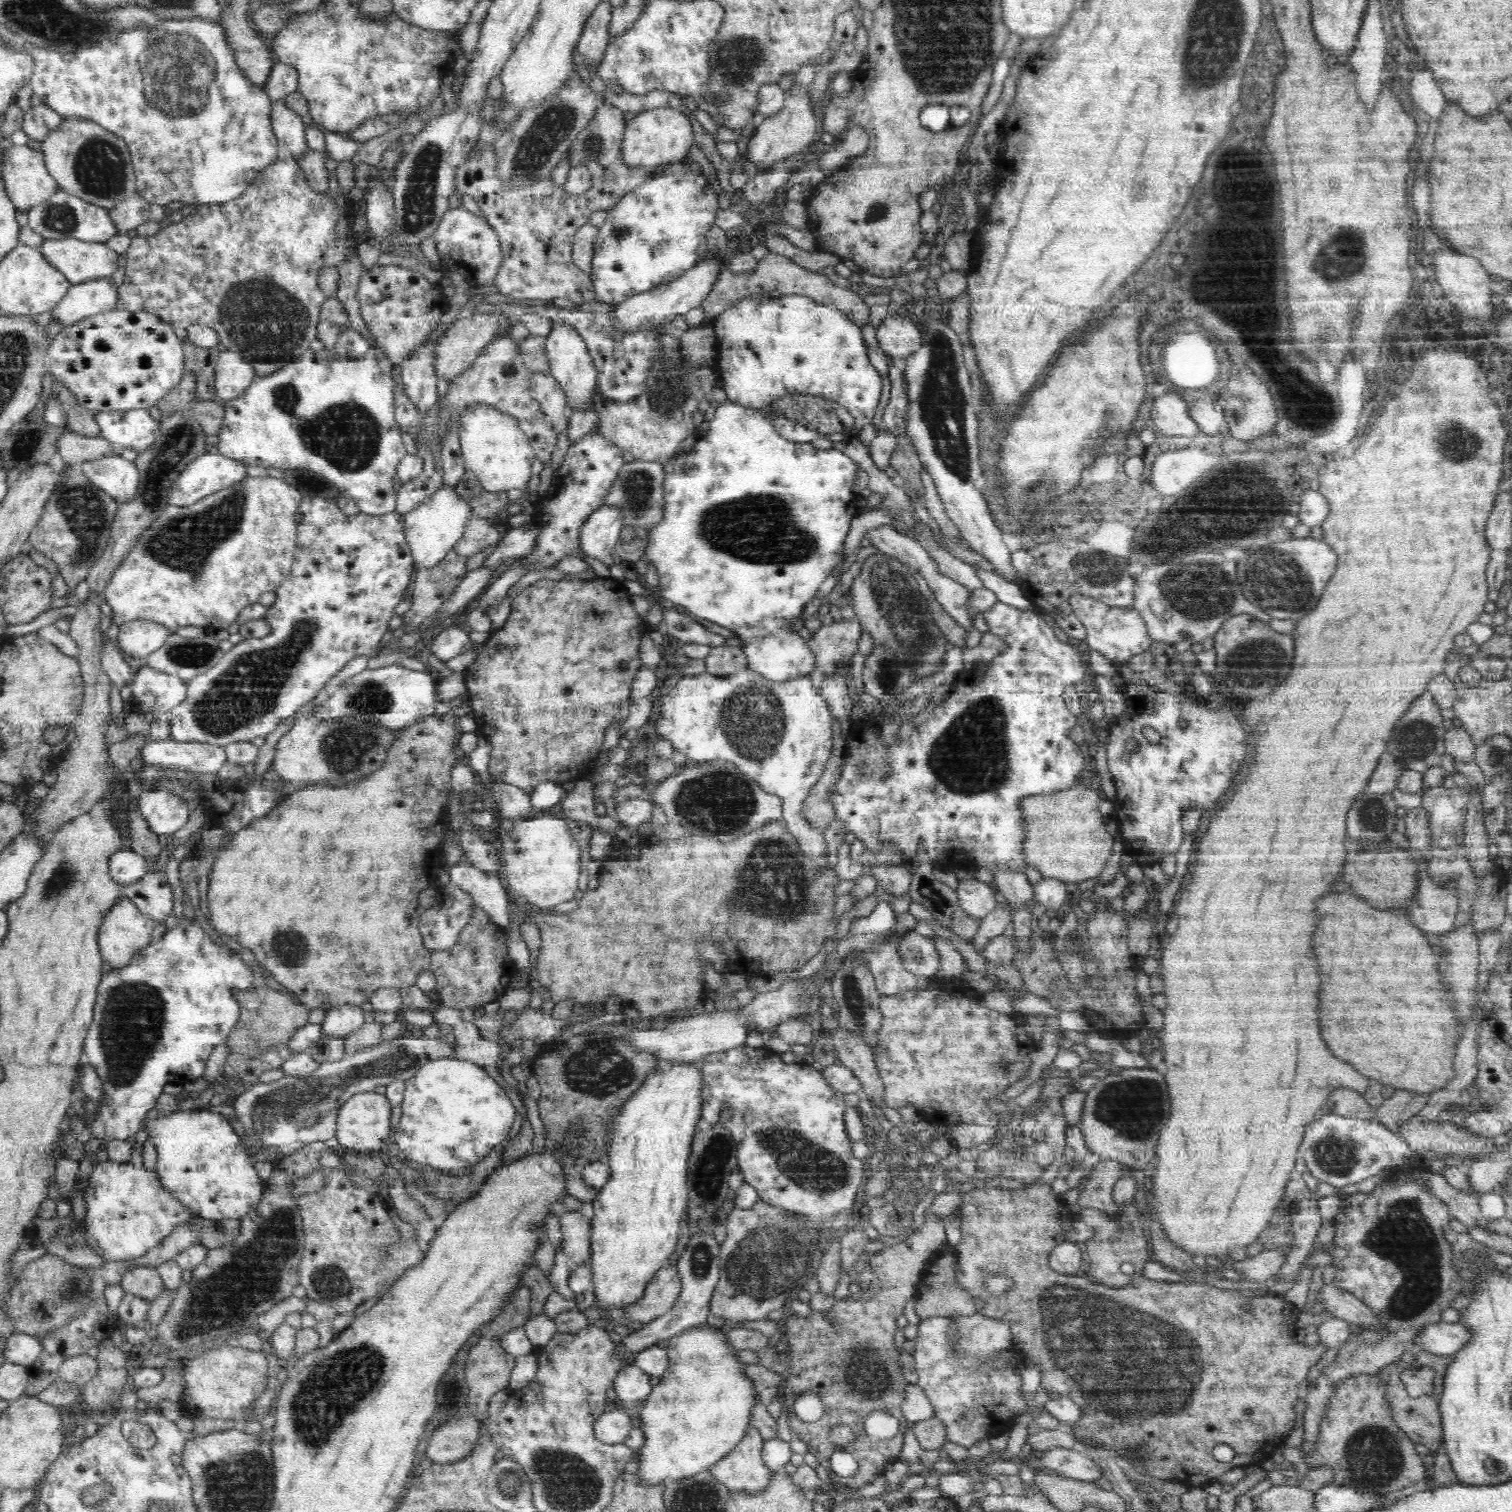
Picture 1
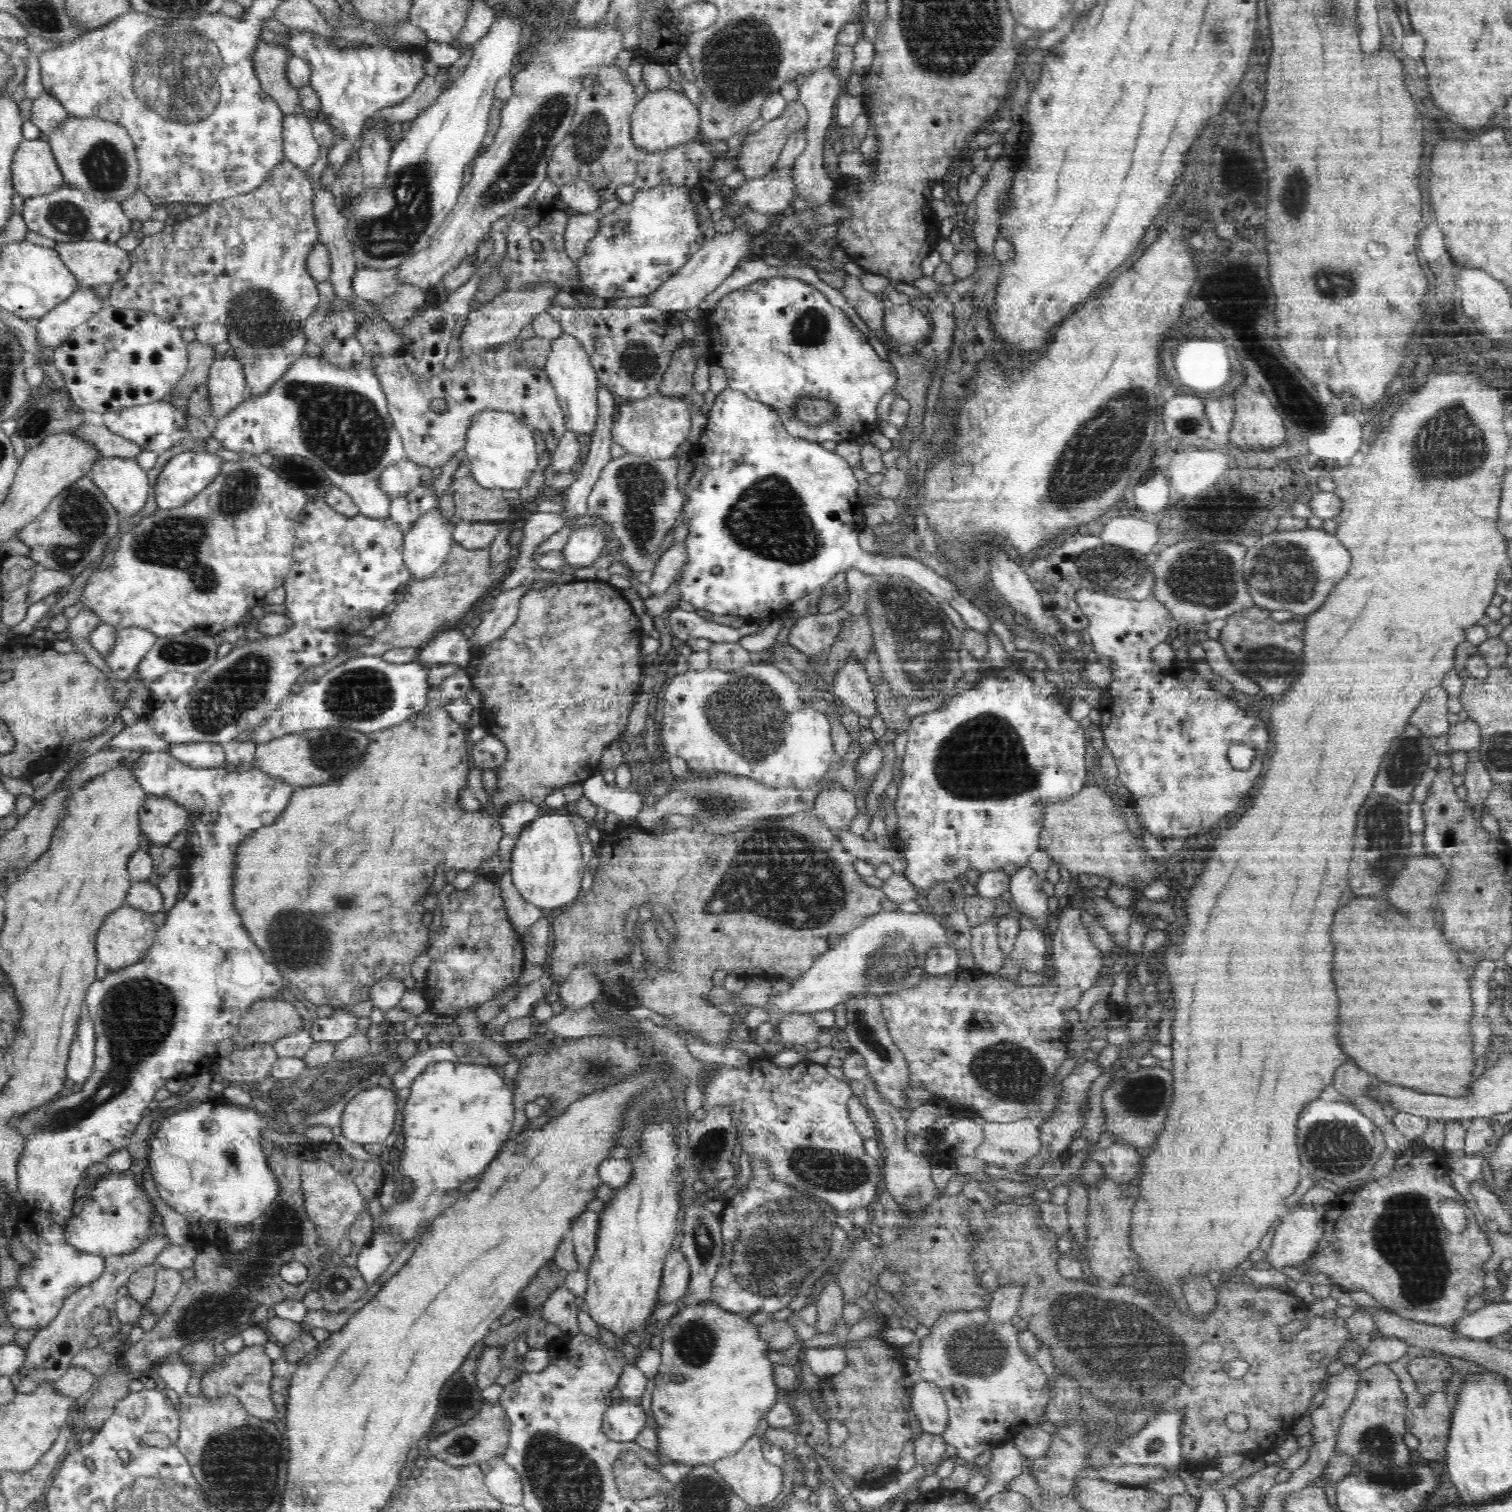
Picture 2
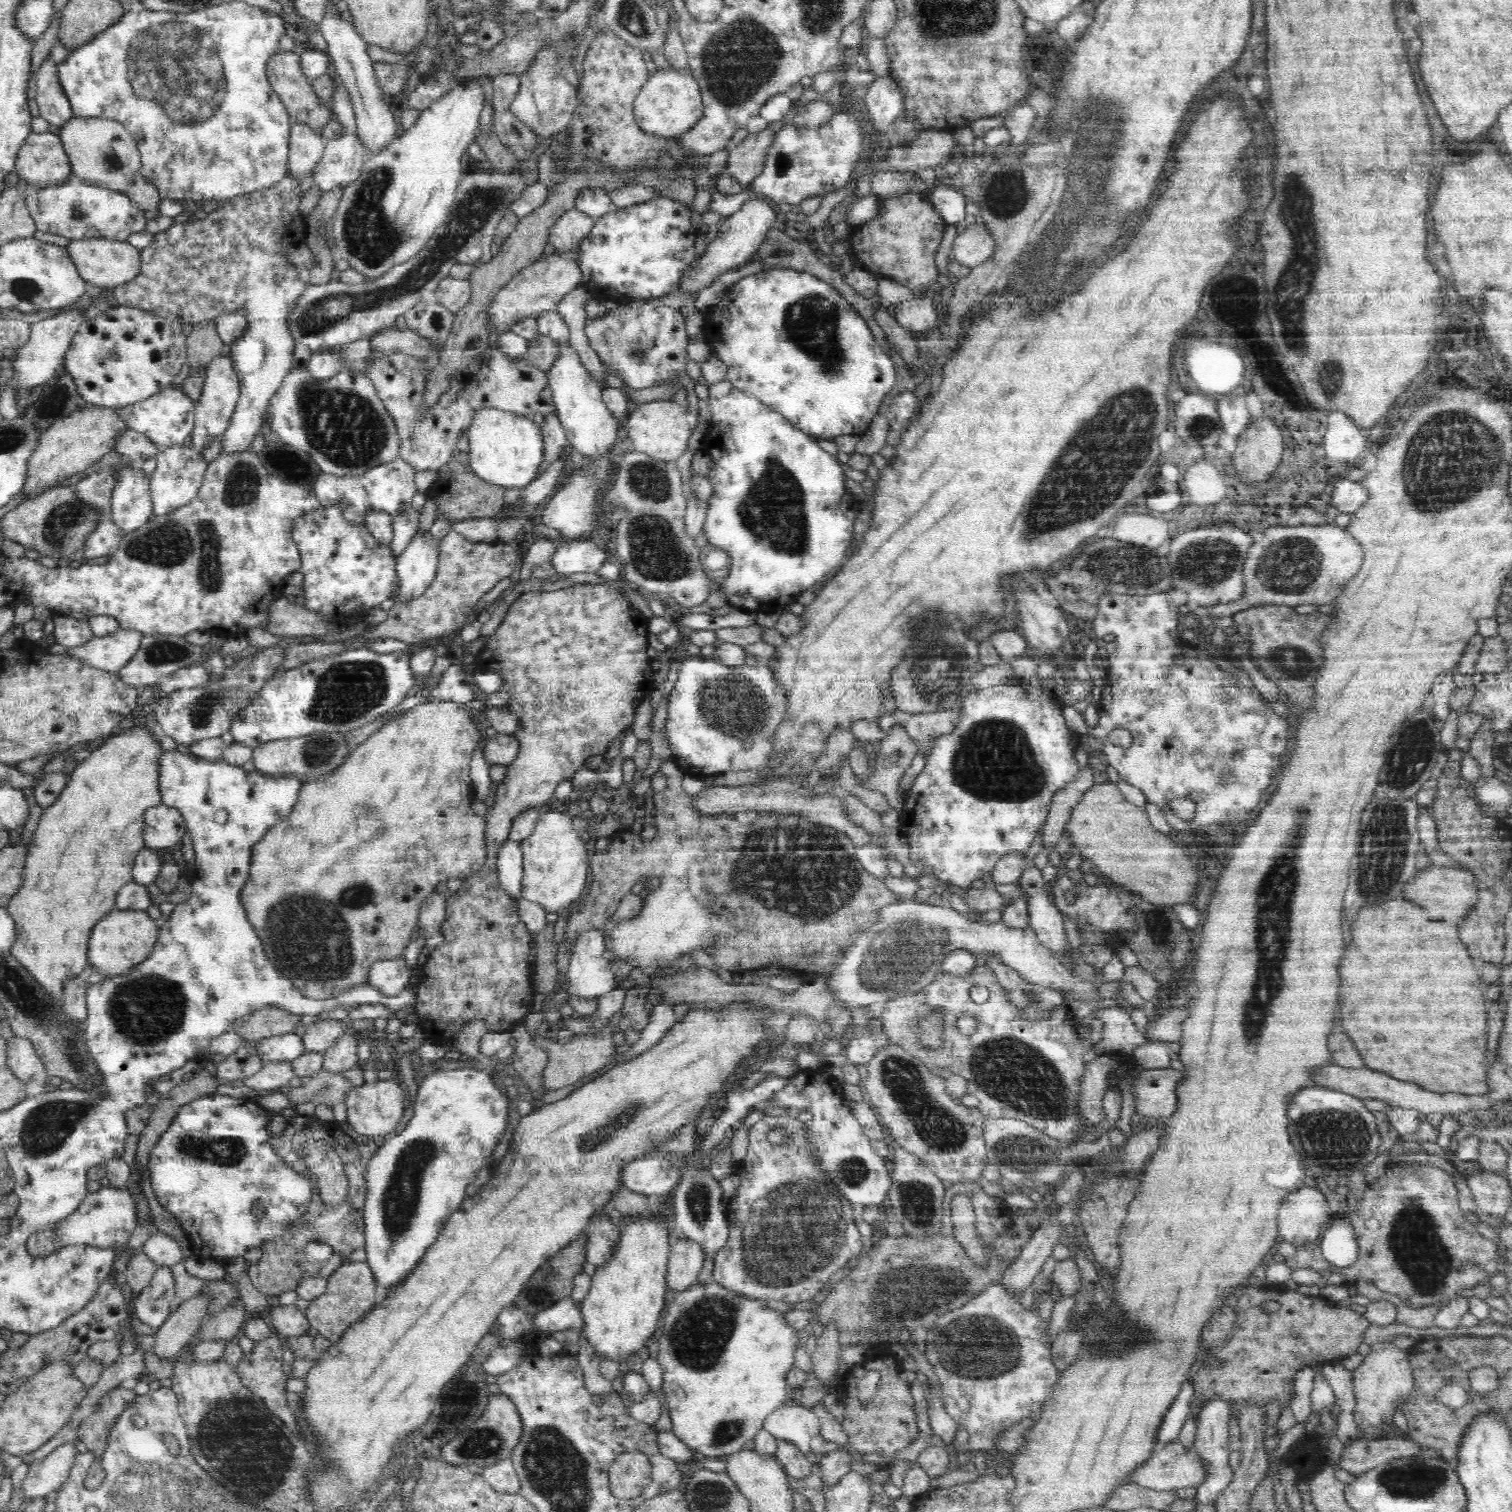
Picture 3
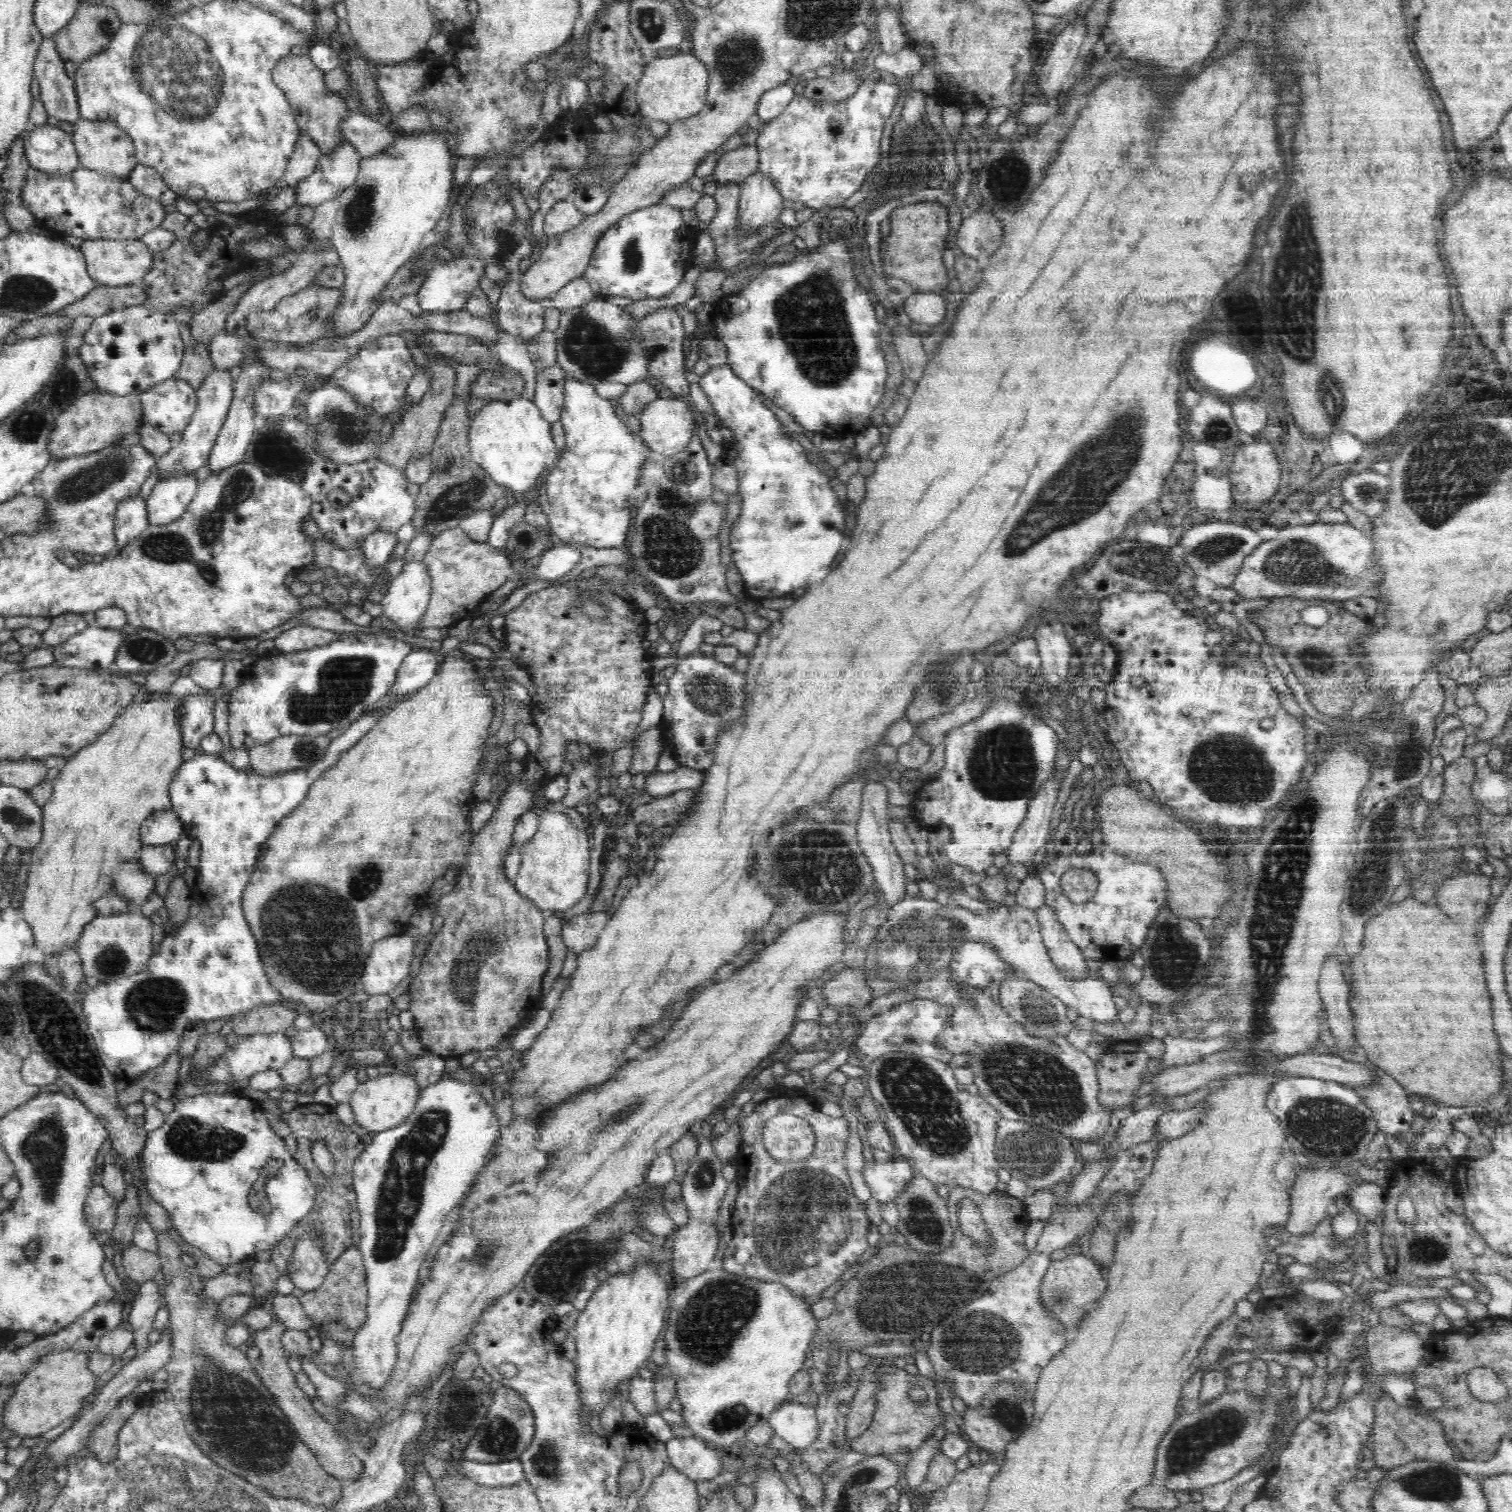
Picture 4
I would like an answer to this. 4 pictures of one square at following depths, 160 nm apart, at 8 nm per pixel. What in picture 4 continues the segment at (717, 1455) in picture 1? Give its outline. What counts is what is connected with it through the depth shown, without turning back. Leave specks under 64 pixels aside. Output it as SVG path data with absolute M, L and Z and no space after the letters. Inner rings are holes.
M723 1268L715 1271L704 1271L694 1278L672 1283L671 1297L672 1301L669 1302L670 1318L668 1318L668 1328L664 1334L664 1344L666 1345L664 1368L667 1373L672 1374L672 1379L676 1381L676 1387L678 1387L678 1400L682 1404L682 1410L679 1413L694 1437L700 1438L724 1453L737 1452L741 1450L741 1444L746 1439L744 1438L746 1432L760 1420L768 1420L770 1413L775 1408L790 1399L789 1385L791 1379L804 1369L803 1364L810 1356L811 1340L816 1334L819 1320L814 1319L814 1315L810 1312L810 1305L804 1303L803 1297L796 1295L790 1287L786 1287L780 1282L768 1281L768 1279L735 1274Z

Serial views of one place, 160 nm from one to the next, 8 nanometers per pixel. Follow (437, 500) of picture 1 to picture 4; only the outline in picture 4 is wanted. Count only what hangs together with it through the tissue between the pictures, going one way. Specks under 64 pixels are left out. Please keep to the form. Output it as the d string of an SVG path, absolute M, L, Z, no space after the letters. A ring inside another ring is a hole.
M421 561L404 563L402 572L386 584L380 604L383 615L404 630L422 631L423 614L431 602L429 574Z

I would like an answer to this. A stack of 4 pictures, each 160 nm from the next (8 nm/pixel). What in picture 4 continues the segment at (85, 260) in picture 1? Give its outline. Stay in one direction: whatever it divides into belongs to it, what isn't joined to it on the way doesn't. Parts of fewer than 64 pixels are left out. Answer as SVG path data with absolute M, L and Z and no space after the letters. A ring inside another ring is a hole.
M108 239L84 240L79 246L87 259L87 271L98 285L124 286L139 283L140 279L151 270L154 253L139 239L110 241Z

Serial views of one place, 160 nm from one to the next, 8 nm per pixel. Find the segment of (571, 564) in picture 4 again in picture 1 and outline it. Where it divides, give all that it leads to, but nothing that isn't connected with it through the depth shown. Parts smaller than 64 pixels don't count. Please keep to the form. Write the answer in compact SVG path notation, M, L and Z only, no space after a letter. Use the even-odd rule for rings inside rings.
M602 505L580 526L582 552L611 567L613 565L611 552L614 550L614 545L619 542L622 528L624 528L622 509Z

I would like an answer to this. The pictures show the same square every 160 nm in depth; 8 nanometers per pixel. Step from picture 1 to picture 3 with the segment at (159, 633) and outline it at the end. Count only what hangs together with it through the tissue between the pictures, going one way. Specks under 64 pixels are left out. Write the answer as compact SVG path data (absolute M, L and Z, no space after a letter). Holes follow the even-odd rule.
M120 629L106 637L94 636L90 642L68 649L67 654L97 669L118 673L138 652L142 640L140 632Z

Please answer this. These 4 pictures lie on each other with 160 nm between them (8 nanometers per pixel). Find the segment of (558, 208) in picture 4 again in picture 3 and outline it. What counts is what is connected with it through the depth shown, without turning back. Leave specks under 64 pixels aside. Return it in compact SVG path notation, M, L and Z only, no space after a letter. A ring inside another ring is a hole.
M576 208L566 210L554 223L548 234L549 242L559 252L578 248L590 234L596 219Z

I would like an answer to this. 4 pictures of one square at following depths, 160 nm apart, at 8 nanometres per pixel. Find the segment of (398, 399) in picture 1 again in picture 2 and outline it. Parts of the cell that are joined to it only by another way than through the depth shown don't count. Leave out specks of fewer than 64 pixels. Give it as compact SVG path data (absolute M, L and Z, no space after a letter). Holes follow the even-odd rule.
M508 341L502 345L497 345L488 350L484 350L482 355L475 355L459 359L454 368L445 369L443 372L433 377L430 381L422 377L414 377L412 372L406 367L404 359L395 355L379 356L373 360L375 374L380 380L383 392L386 396L386 404L392 418L395 430L400 433L404 443L406 458L420 466L428 466L431 469L442 467L450 462L458 450L464 448L468 428L472 426L472 420L476 414L483 410L498 410L514 414L520 423L528 427L533 434L538 434L544 439L547 450L554 452L560 442L560 438L567 431L563 411L558 402L555 389L549 382L547 373L524 358L521 352L520 343ZM440 398L446 401L444 412L434 412L430 408L430 400Z

